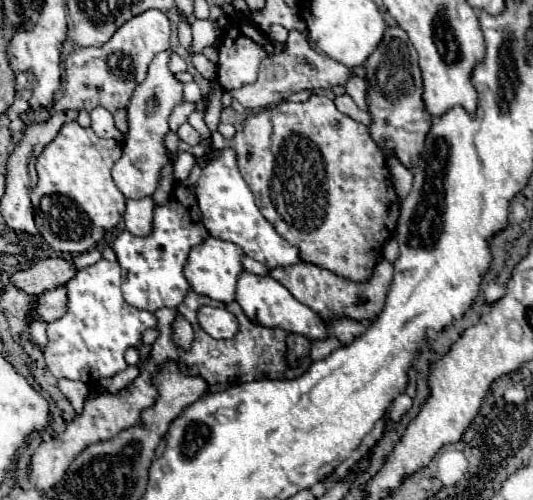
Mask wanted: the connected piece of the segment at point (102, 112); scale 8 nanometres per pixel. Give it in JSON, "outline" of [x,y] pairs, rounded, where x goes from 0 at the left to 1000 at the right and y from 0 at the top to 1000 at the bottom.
{"outline":[[[180,216],[169,224],[169,232],[173,232],[173,256],[188,276],[214,276],[225,284],[236,280],[236,268],[229,268],[214,252],[214,232],[199,216]]]}

